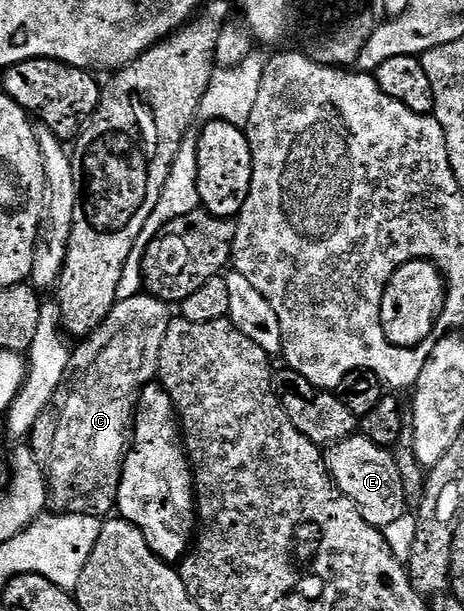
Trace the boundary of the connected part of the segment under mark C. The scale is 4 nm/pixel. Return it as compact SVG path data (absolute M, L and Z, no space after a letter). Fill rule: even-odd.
M150 294L115 303L111 313L103 319L103 325L111 334L109 340L101 344L87 364L73 364L81 366L81 372L73 380L71 390L67 390L69 396L53 394L47 407L51 416L46 414L47 428L43 428L47 430L43 432L45 458L40 458L39 464L45 479L51 474L61 478L61 506L65 506L65 514L104 514L116 507L123 462L133 444L135 408L141 390L158 377L161 346L173 319L170 311L166 300ZM55 450L61 450L59 462L63 468L55 466Z

